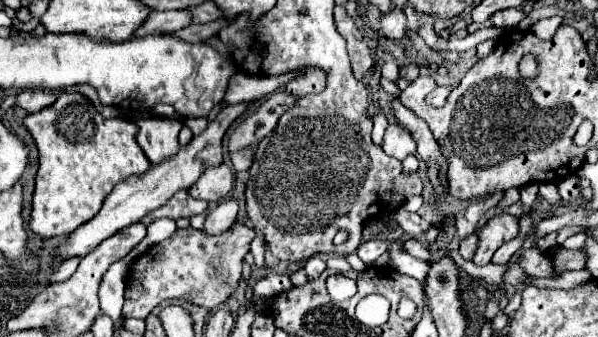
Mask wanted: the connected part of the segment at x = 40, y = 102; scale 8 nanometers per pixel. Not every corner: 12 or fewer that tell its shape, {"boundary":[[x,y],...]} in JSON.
{"boundary":[[22,90],[16,106],[38,112],[54,104],[58,96],[48,90]]}

